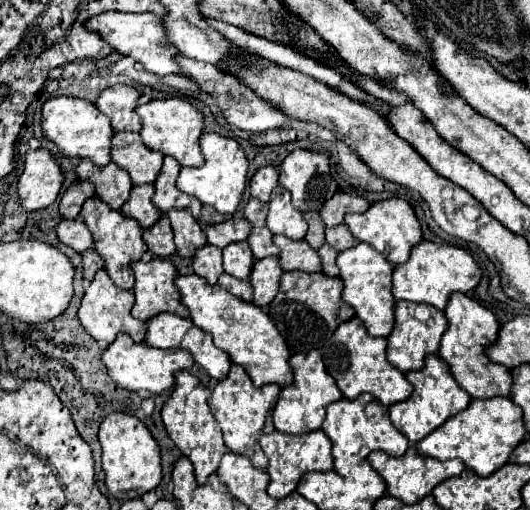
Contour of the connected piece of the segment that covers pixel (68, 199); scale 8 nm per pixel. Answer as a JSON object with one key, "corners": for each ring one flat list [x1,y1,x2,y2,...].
{"corners":[[76,181,72,187,66,189,66,193,62,195,60,201,60,215,64,219,78,219,82,205,86,199,94,197,94,185,90,185,88,181]]}

